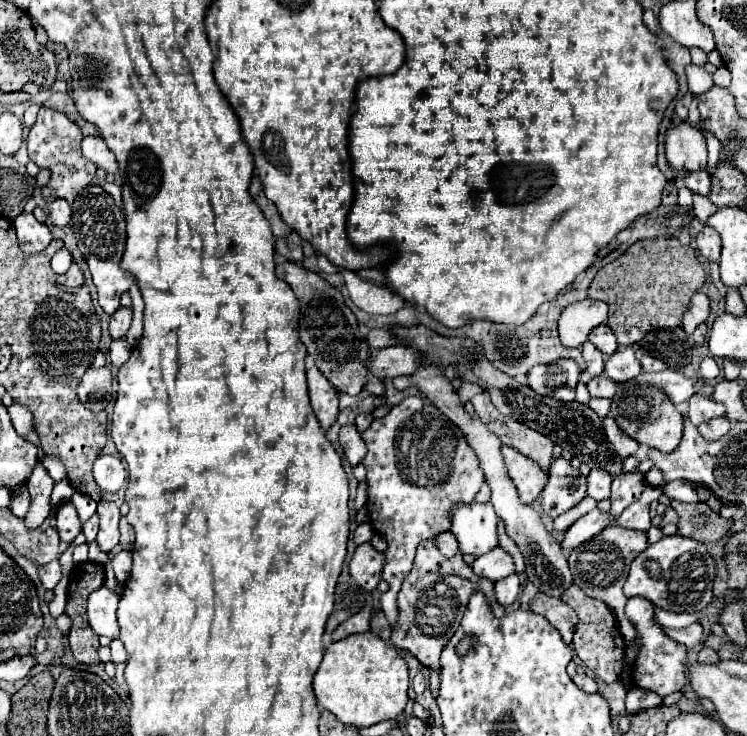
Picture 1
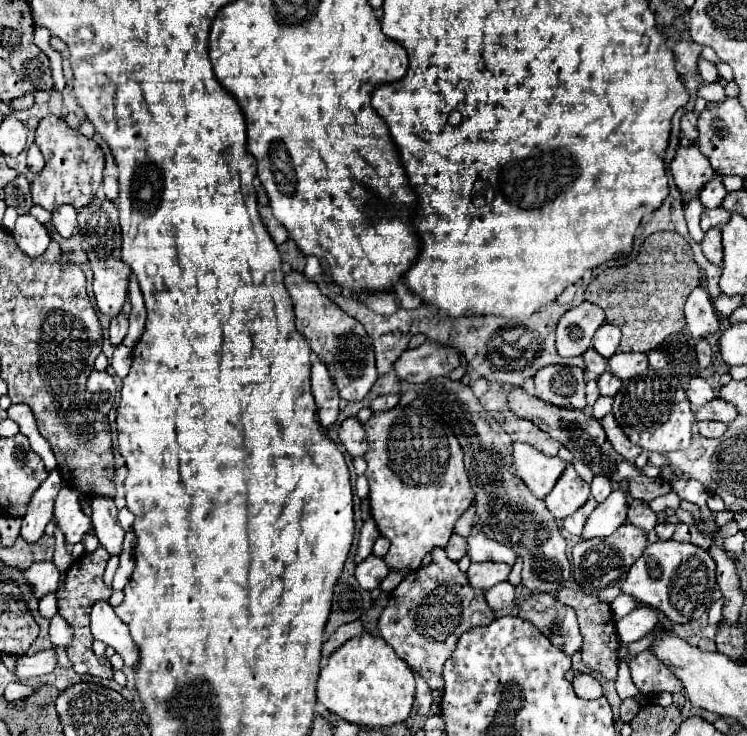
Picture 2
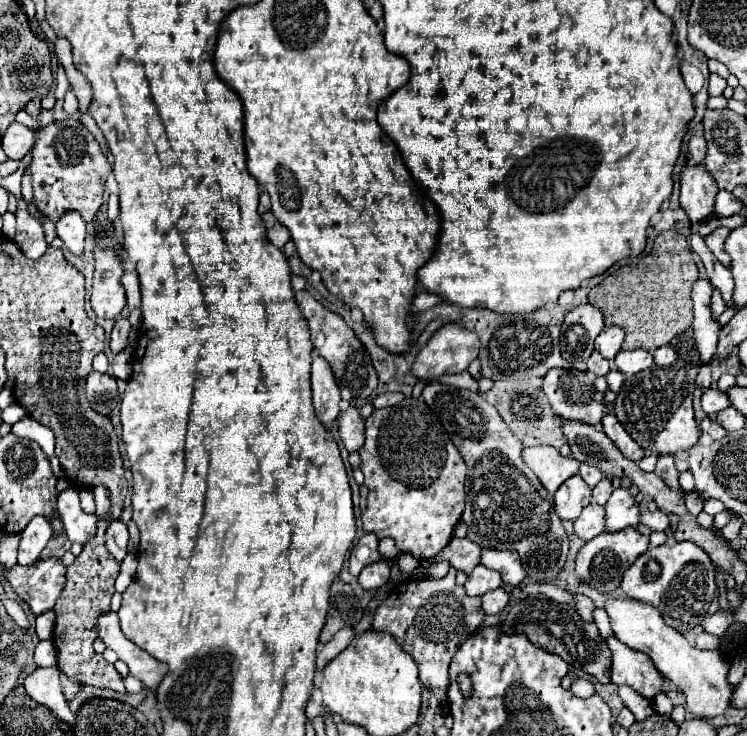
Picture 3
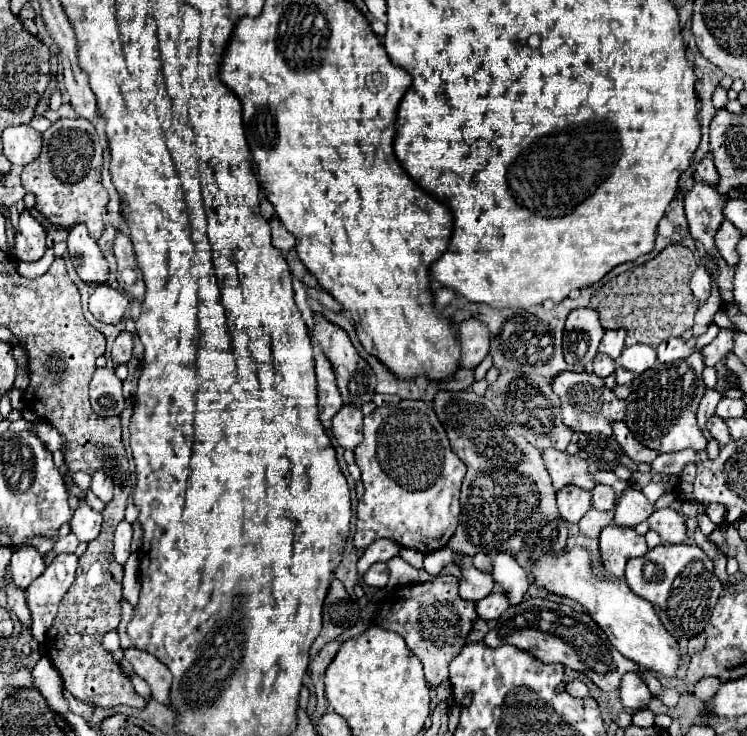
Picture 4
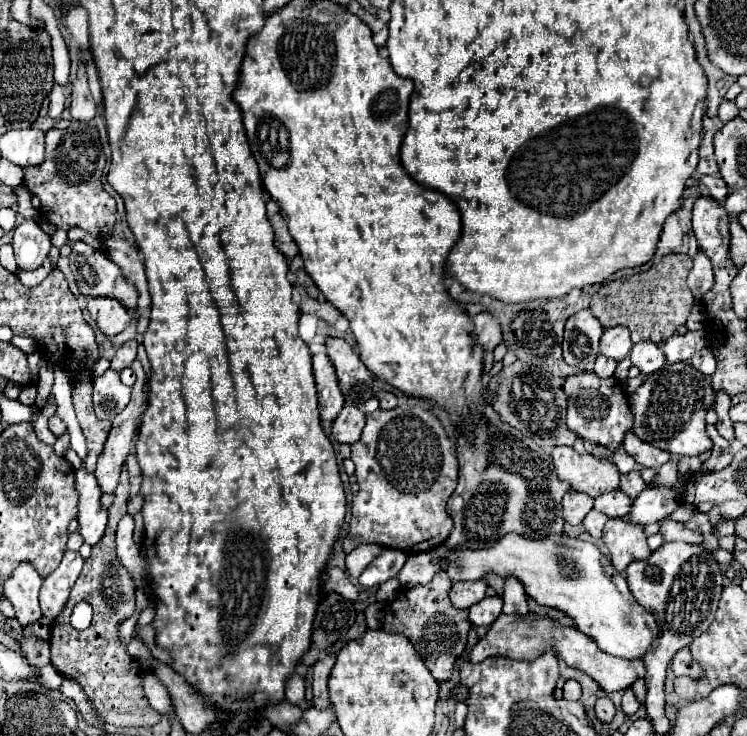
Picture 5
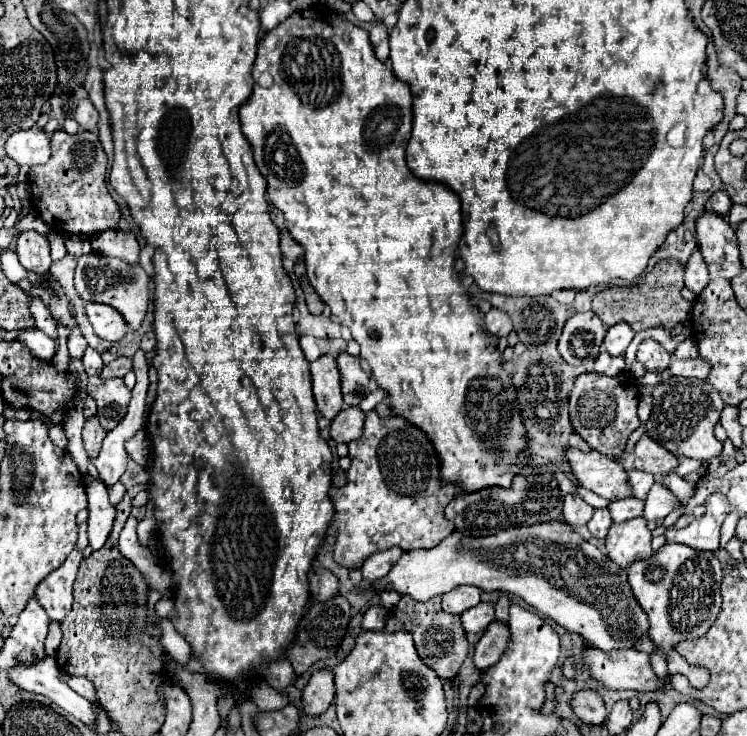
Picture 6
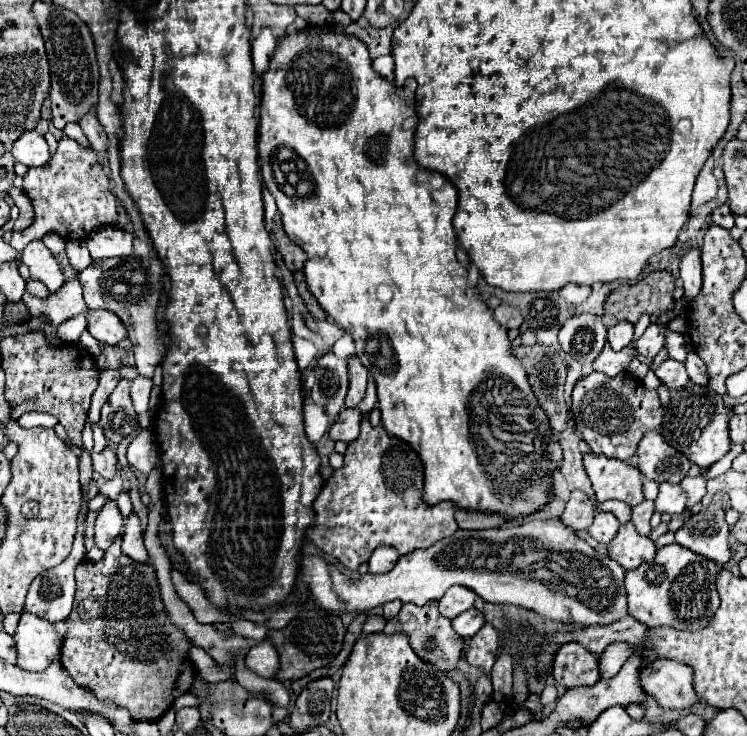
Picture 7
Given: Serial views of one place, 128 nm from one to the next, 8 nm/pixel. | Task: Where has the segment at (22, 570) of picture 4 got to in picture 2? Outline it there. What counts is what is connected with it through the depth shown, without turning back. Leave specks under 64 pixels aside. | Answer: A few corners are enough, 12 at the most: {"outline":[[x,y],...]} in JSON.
{"outline":[[54,470],[34,492],[22,518],[22,538],[34,544],[54,516],[64,486]]}

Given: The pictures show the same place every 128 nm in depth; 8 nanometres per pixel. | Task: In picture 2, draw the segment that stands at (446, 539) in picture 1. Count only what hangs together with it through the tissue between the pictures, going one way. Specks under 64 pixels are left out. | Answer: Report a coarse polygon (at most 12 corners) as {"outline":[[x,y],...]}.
{"outline":[[454,534],[446,546],[446,556],[460,562],[468,554],[466,538]]}

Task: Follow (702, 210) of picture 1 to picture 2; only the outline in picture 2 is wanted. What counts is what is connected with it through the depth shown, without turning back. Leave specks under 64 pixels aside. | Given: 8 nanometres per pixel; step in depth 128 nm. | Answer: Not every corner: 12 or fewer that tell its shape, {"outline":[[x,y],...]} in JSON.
{"outline":[[724,208],[704,210],[702,230],[722,226],[731,213]]}

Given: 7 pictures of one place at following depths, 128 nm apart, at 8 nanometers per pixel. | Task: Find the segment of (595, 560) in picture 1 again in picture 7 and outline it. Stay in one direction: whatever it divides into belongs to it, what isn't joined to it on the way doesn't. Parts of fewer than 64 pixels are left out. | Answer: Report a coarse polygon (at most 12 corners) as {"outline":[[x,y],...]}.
{"outline":[[622,524],[608,556],[624,570],[650,562],[654,542]]}

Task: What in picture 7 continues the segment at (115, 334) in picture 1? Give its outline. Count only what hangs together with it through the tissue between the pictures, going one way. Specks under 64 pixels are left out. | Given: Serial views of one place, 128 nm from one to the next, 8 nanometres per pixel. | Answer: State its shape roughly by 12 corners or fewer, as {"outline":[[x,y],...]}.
{"outline":[[102,370],[92,396],[88,422],[100,420],[100,410],[120,382],[118,370]]}

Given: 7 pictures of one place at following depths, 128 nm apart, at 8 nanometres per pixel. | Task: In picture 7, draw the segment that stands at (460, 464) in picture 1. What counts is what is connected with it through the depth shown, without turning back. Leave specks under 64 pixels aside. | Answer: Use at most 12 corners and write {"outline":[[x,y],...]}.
{"outline":[[364,416],[306,534],[350,570],[458,530],[418,454]]}

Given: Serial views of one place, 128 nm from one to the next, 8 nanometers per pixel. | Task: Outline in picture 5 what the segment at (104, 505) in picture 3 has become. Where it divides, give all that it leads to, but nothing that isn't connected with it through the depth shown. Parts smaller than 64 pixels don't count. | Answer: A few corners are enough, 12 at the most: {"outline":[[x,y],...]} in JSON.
{"outline":[[138,358],[130,404],[114,418],[94,472],[114,492],[148,400]]}

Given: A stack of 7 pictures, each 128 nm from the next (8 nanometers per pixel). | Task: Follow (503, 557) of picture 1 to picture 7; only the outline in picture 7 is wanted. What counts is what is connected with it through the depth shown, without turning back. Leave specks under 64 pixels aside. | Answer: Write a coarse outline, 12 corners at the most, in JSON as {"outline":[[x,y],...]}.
{"outline":[[452,586],[440,598],[440,614],[456,618],[474,606],[476,594]]}

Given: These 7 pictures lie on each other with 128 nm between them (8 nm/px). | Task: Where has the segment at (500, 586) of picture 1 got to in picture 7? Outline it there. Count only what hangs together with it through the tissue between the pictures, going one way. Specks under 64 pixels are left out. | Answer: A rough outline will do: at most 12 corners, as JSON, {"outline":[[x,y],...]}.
{"outline":[[476,608],[452,620],[454,632],[462,638],[474,636],[484,626]]}

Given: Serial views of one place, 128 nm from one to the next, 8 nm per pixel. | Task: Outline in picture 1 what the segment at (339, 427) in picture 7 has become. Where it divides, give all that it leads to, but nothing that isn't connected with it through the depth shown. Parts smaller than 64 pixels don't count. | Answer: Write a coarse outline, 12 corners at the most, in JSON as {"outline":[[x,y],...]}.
{"outline":[[354,424],[342,426],[340,444],[352,466],[366,456]]}

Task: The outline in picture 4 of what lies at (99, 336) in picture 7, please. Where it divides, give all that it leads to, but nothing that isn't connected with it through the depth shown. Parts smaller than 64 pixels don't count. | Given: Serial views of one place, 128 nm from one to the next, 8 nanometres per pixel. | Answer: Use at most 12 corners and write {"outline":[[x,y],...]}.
{"outline":[[110,286],[90,296],[90,312],[104,324],[118,324],[130,298]]}

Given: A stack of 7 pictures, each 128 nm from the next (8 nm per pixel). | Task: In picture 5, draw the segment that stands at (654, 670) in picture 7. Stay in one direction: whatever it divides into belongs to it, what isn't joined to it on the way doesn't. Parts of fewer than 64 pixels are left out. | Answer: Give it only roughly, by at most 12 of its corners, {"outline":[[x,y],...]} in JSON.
{"outline":[[500,614],[470,652],[534,660],[546,648],[604,692],[644,678],[642,660],[602,652],[550,618]]}

